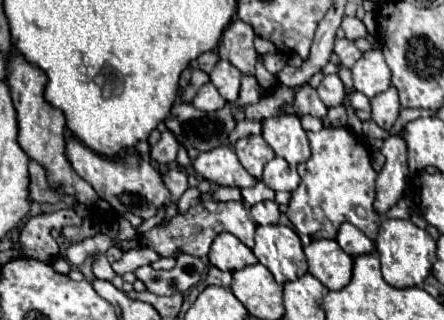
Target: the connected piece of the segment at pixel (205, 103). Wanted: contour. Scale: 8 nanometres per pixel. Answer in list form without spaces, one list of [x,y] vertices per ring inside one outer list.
[[[207,82],[205,86],[201,86],[191,104],[203,112],[215,112],[221,110],[227,104],[227,100],[217,92],[217,88],[211,82]]]

